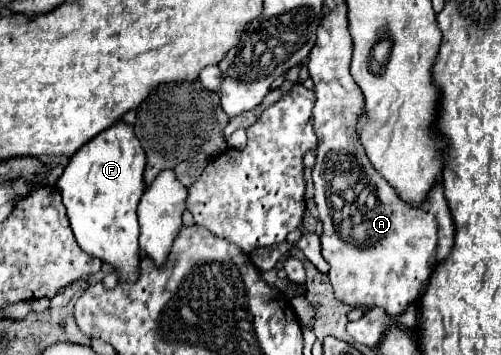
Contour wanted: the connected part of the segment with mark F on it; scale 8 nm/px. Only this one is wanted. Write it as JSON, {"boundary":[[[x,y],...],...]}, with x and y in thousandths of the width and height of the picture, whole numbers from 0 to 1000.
{"boundary":[[[240,341],[220,363],[204,369],[184,397],[176,397],[164,420],[156,420],[156,431],[148,431],[148,442],[132,465],[124,499],[112,510],[112,538],[124,549],[124,572],[136,589],[136,617],[156,690],[172,713],[196,724],[200,735],[220,741],[236,763],[236,786],[255,792],[267,792],[267,780],[275,780],[279,701],[275,701],[271,583],[287,544],[287,504],[283,504],[287,470],[291,470],[291,437],[283,431],[275,386],[267,386],[267,363]]]}

